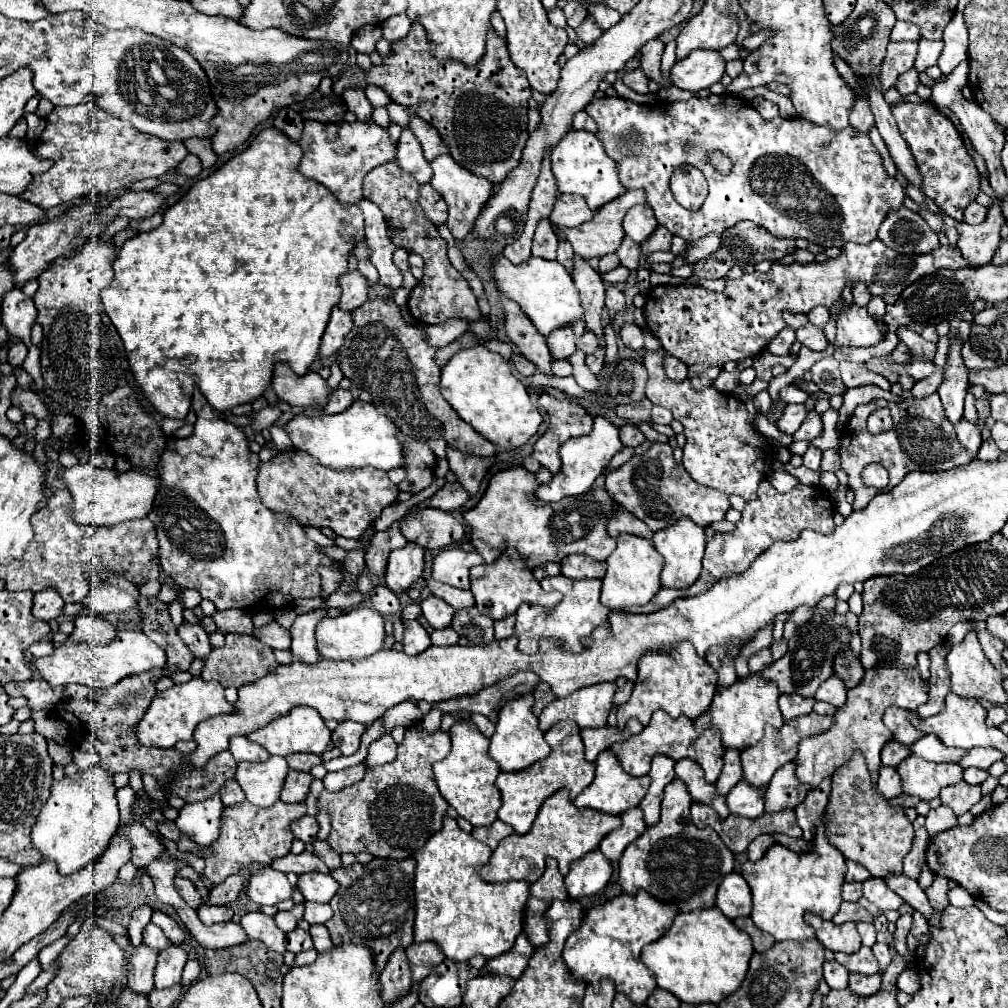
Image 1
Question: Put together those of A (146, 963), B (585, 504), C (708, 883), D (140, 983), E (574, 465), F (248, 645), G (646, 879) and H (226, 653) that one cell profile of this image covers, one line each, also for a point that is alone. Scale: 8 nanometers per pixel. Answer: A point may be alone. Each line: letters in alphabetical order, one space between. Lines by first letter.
A D
B
C G
E
F H

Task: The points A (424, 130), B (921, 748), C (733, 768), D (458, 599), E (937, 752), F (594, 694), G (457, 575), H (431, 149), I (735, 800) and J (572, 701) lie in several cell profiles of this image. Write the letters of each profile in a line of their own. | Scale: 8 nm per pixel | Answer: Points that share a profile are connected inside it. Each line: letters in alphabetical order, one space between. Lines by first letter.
A H
B E
C
D
F J
G
I

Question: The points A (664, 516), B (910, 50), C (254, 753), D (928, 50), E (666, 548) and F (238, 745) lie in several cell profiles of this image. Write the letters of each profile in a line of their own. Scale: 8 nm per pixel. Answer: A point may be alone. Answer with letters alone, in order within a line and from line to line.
A
B
C F
D
E

